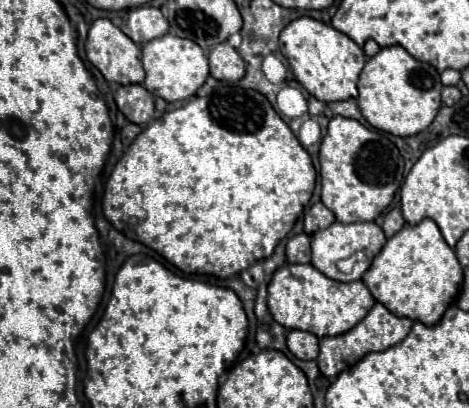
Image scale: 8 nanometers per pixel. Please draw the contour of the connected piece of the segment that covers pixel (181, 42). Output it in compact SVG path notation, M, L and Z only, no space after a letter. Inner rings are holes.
M170 33L156 37L152 41L146 41L142 45L142 63L146 69L146 81L144 87L166 101L184 101L196 95L196 91L204 85L208 77L208 57L202 51L200 45L194 45L194 41L184 37L174 37Z

